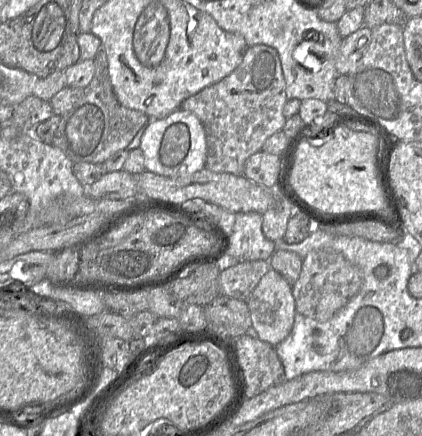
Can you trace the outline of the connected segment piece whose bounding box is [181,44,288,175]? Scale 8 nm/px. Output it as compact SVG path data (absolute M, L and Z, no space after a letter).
M263 44L247 46L241 64L219 82L186 99L181 109L195 114L203 123L207 139L206 168L218 173L243 175L247 159L262 150L267 138L285 125L284 106L288 100L286 84L277 51Z

